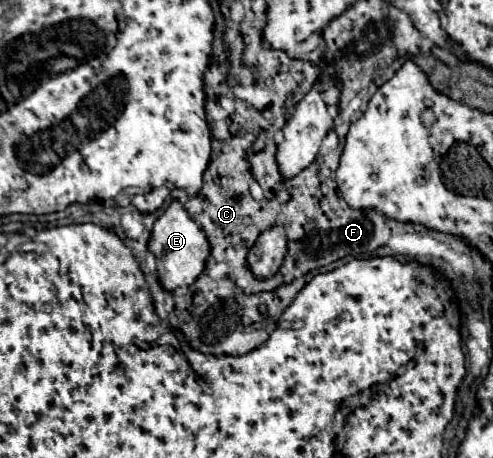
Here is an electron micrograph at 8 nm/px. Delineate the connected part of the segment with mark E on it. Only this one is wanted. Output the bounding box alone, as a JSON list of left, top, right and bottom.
[147,200,209,292]

